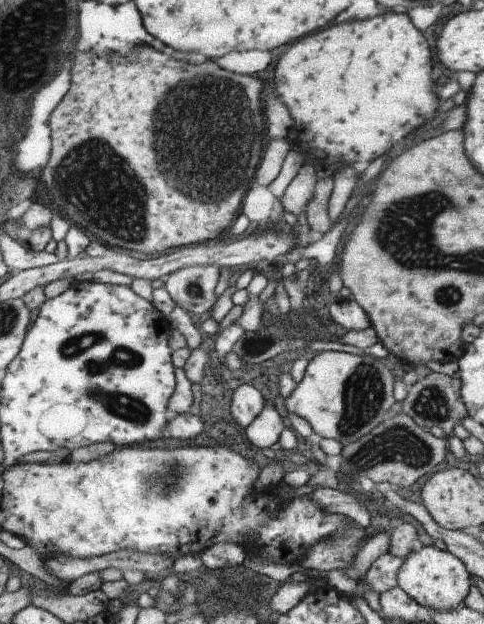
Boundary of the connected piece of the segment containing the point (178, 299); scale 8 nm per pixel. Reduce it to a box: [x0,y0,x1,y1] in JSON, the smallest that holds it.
[164,265,219,315]

